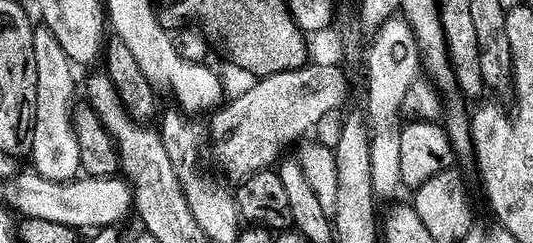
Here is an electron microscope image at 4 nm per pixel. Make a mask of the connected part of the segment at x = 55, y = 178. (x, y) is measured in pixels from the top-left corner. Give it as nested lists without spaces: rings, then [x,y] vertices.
[[[43,25],[36,27],[34,61],[38,73],[38,93],[36,121],[32,124],[31,166],[43,179],[54,183],[70,183],[82,171],[78,139],[72,125],[72,94],[76,91],[76,79],[72,76],[74,64],[62,49],[58,37],[54,37],[54,33]]]

